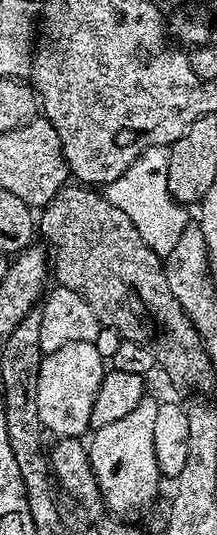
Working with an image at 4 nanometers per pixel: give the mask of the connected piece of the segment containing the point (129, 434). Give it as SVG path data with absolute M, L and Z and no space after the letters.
M146 397L127 413L127 417L119 417L117 421L111 421L111 425L103 425L92 432L93 443L88 444L89 460L93 462L94 468L105 467L106 475L103 479L109 482L109 503L118 511L118 516L125 517L128 511L141 511L148 505L149 499L157 495L157 490L161 487L163 476L157 458L155 457L155 413L157 412L158 400Z

